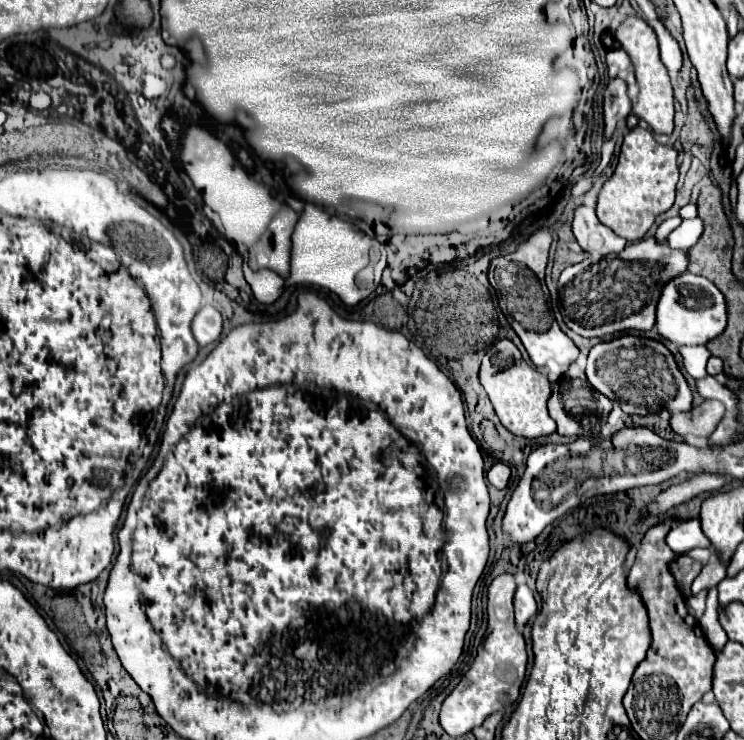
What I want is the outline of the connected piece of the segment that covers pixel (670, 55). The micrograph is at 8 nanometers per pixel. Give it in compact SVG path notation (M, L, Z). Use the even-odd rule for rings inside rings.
M654 21L654 31L656 31L658 41L660 41L662 63L668 69L668 73L674 77L682 67L682 51L680 51L678 43L672 39L672 35L664 29L664 25L660 21Z

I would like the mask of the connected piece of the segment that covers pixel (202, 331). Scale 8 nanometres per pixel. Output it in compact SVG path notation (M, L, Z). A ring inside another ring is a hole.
M204 305L198 311L198 315L194 317L192 333L194 333L194 339L198 341L200 347L206 347L206 345L214 343L220 337L220 333L222 333L220 311L214 309L212 305Z

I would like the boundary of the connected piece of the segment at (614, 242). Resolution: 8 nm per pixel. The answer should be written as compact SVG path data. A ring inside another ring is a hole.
M578 205L574 209L572 231L580 247L596 257L604 257L608 253L620 253L626 247L626 241L614 235L606 225L596 219L594 207Z

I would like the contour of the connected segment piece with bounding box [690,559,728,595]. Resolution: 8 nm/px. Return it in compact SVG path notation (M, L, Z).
M710 559L706 563L706 567L702 569L702 573L692 581L692 595L698 595L702 589L708 589L708 587L716 587L724 577L726 577L726 569L728 569L728 563L726 565L718 565L718 561Z

